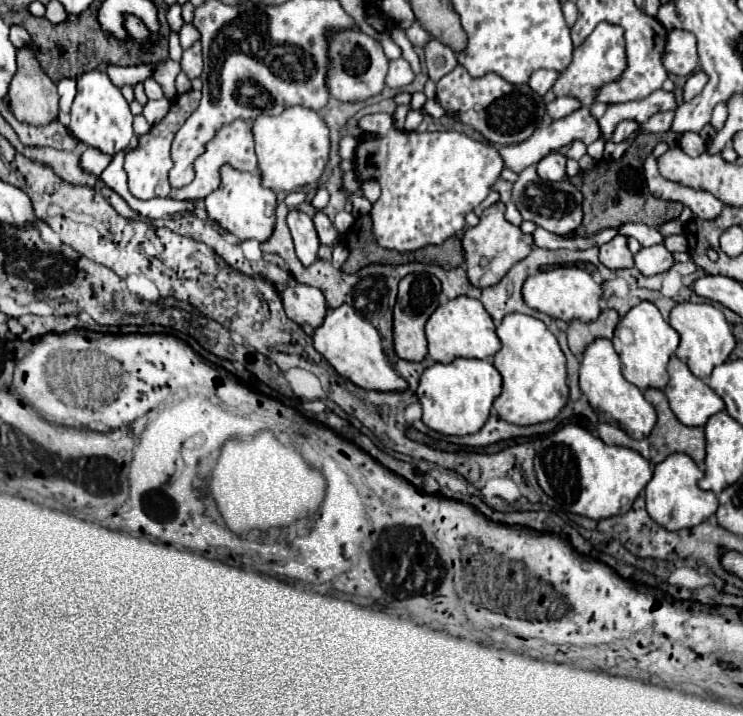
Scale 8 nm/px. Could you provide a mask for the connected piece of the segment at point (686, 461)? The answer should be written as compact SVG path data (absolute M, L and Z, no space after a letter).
M671 454L661 464L655 466L651 482L645 486L647 496L647 512L649 516L669 532L677 532L683 528L693 528L699 522L705 522L717 510L717 498L713 492L705 492L699 488L699 480L703 472L687 454Z

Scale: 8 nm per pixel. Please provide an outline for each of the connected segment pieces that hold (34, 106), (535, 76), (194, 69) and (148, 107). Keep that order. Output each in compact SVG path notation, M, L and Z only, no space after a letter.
M19 48L17 50L17 74L11 80L9 86L9 96L7 102L15 114L15 118L19 122L27 122L31 126L45 126L51 124L53 120L57 120L59 114L59 96L57 96L57 84L41 70L35 54L31 52L31 48Z
M537 70L537 72L531 74L531 78L529 78L527 84L529 84L529 88L533 92L537 92L539 96L543 96L547 90L553 88L553 84L557 82L557 76L559 76L557 70Z
M195 42L191 48L187 48L183 52L181 70L187 74L189 80L193 80L193 78L197 78L201 74L201 68L203 68L203 62L201 62L201 46L199 46L199 42Z
M161 98L161 100L149 100L145 106L143 106L143 116L145 116L145 120L153 126L155 122L161 122L165 116L167 116L167 112L169 112L169 100L165 100L165 98Z

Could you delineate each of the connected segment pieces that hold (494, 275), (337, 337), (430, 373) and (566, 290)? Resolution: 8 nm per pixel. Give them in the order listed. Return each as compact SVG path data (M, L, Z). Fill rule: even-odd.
M497 202L489 206L483 216L479 218L479 224L475 228L467 228L463 236L463 252L465 252L465 266L469 282L477 288L487 288L497 284L513 264L521 262L525 256L529 256L533 248L533 238L523 234L517 226L509 224L503 218L505 204Z
M339 306L327 312L323 326L313 332L313 346L321 356L325 356L325 360L337 370L339 376L351 380L359 388L377 392L407 390L407 380L395 372L395 368L385 358L379 332L367 320L359 318L351 306Z
M455 358L449 364L429 366L419 380L419 402L423 406L423 422L445 436L475 434L489 418L495 398L501 394L503 380L499 370L487 360Z
M559 266L551 270L537 272L535 276L527 278L523 284L523 298L525 304L551 316L557 320L581 320L581 322L593 322L601 314L601 298L603 298L603 288L597 284L585 270L577 266Z

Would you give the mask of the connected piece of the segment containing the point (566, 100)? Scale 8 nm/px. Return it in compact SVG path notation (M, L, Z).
M559 96L551 104L547 104L547 112L549 112L549 116L553 120L565 118L565 116L573 114L579 108L581 108L581 102L577 98L573 98L573 96Z

